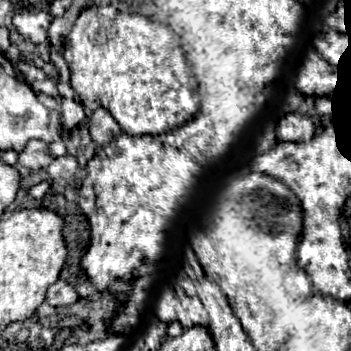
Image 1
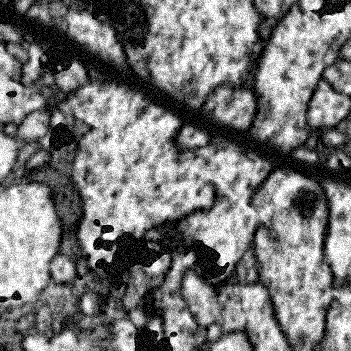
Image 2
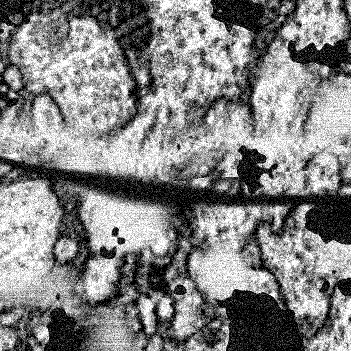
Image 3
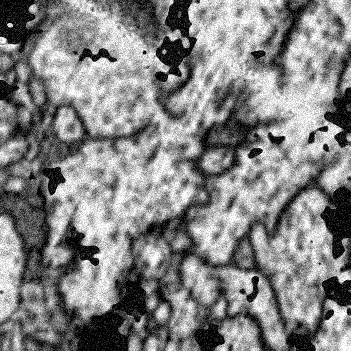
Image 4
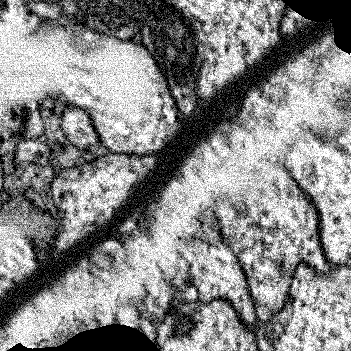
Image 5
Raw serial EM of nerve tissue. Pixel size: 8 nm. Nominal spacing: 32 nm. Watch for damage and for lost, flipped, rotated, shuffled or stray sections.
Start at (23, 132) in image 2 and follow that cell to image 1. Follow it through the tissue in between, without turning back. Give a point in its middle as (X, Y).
(38, 155)

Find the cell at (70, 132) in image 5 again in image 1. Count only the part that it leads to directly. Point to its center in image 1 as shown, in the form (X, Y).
(104, 128)

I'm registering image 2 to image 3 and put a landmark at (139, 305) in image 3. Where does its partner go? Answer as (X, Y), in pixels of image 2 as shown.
(134, 325)

